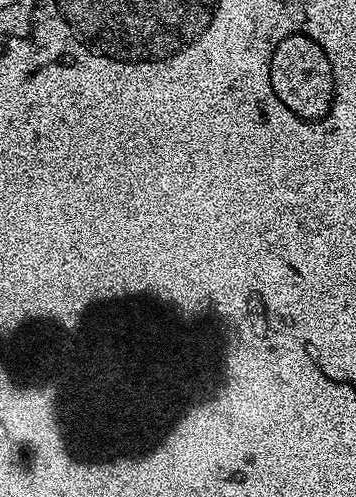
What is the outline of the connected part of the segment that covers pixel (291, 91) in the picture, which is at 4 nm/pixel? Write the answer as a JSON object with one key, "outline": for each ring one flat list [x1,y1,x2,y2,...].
{"outline":[[297,28,297,32,285,32,285,36,269,48,269,56,265,76,269,76,269,92,273,92,273,100,277,100,293,120,301,120,301,124,321,124,321,120,329,120,329,116,333,116,333,108,337,108,337,68,333,68,329,48,325,48,325,44,317,44,317,36,309,36,305,28]]}

